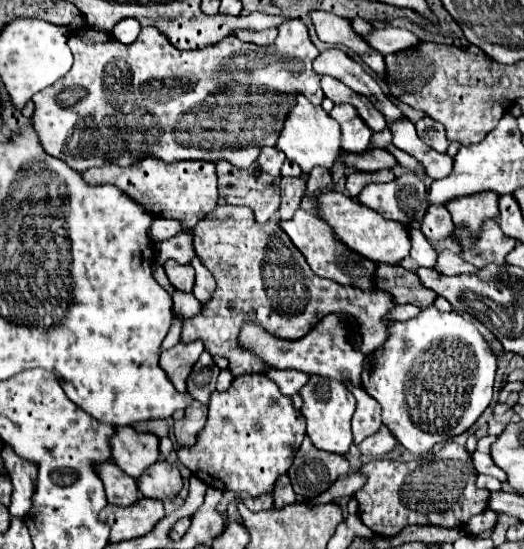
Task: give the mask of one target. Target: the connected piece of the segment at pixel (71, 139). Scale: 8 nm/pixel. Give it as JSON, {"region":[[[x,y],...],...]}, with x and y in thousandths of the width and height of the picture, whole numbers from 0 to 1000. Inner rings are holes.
{"region":[[[571,35],[544,36],[532,47],[525,77],[513,86],[460,78],[456,71],[437,64],[414,82],[399,82],[376,93],[342,93],[319,75],[311,60],[292,49],[273,49],[265,67],[250,82],[235,82],[219,71],[162,78],[158,71],[151,71],[151,60],[139,60],[132,67],[132,86],[143,104],[132,133],[63,177],[63,231],[74,242],[82,271],[94,282],[124,293],[151,315],[174,304],[193,304],[200,301],[200,293],[223,297],[239,290],[242,297],[235,301],[250,301],[269,293],[273,286],[300,286],[319,297],[353,290],[418,293],[403,290],[403,279],[406,286],[422,286],[414,279],[422,279],[426,271],[468,279],[468,286],[452,290],[452,304],[475,304],[490,290],[498,268],[525,264],[536,242],[536,228],[552,199],[559,195],[567,169],[582,173],[597,191],[613,191],[620,177],[609,155],[613,144],[594,122],[609,93],[594,78],[586,49]],[[452,162],[464,162],[464,199],[445,199],[448,184],[456,180]]]}

